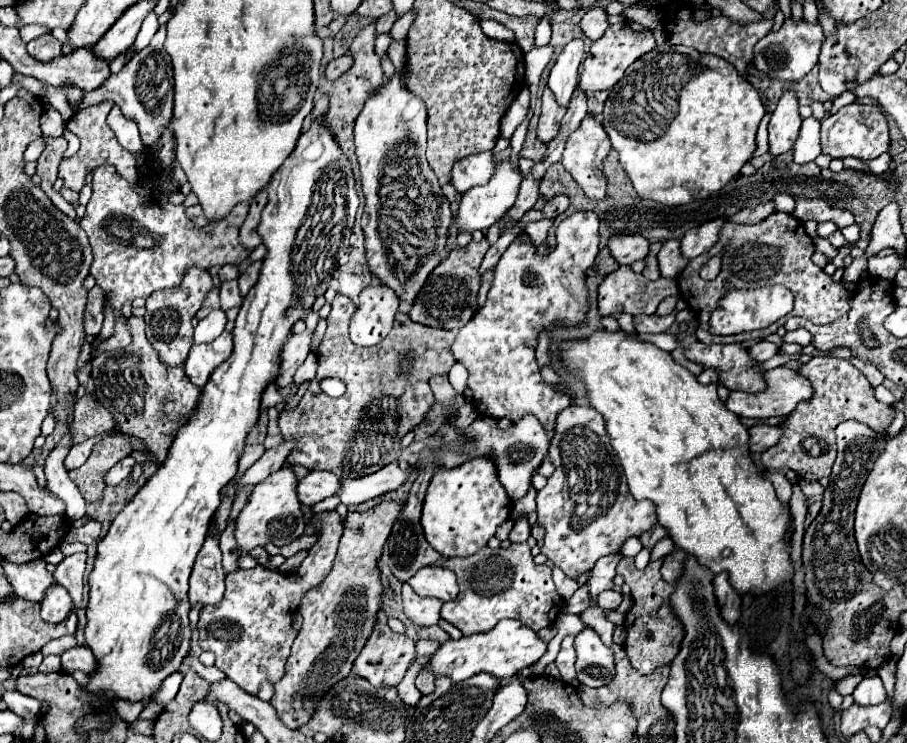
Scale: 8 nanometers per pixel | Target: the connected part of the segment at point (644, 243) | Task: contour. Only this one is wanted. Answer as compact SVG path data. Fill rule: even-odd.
M617 235L609 239L609 251L611 257L619 265L631 265L633 261L645 259L649 251L649 241L643 239L641 235Z

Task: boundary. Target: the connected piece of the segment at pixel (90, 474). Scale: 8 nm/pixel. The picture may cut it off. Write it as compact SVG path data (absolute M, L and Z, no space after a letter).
M117 431L117 435L111 437L103 437L101 441L97 441L93 445L93 451L89 455L89 459L85 461L85 465L81 465L79 469L69 471L71 481L79 487L79 491L83 493L85 501L95 503L101 499L101 493L105 489L103 477L105 473L119 463L121 459L129 457L133 451L133 445L127 439L129 435Z

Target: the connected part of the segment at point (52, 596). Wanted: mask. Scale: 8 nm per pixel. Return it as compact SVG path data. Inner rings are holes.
M51 585L41 603L43 621L61 623L63 619L67 619L67 613L71 613L71 609L73 609L73 603L71 603L71 597L67 595L67 589L59 585Z

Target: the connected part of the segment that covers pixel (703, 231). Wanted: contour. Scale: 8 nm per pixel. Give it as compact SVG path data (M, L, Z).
M717 219L711 223L705 223L701 227L695 227L687 231L687 235L681 239L681 255L687 259L693 259L701 253L705 253L719 235L719 229L725 225L725 219Z

